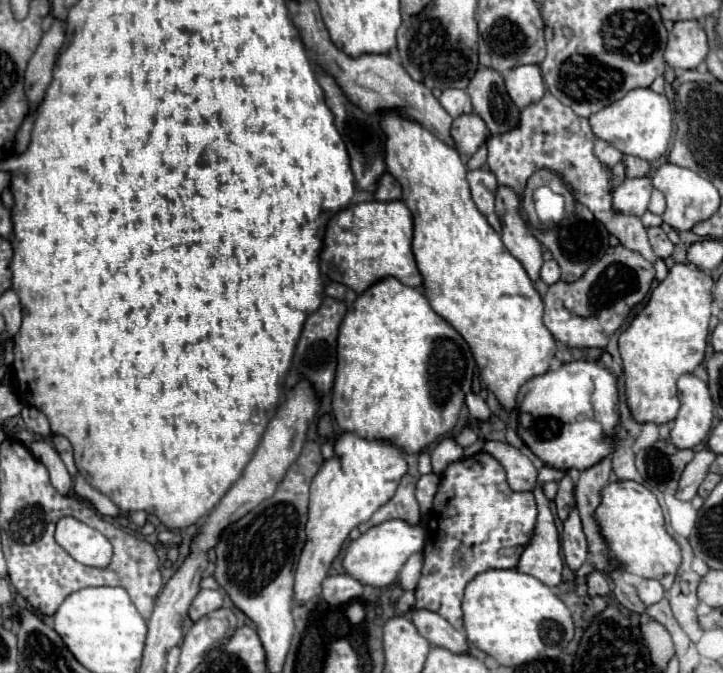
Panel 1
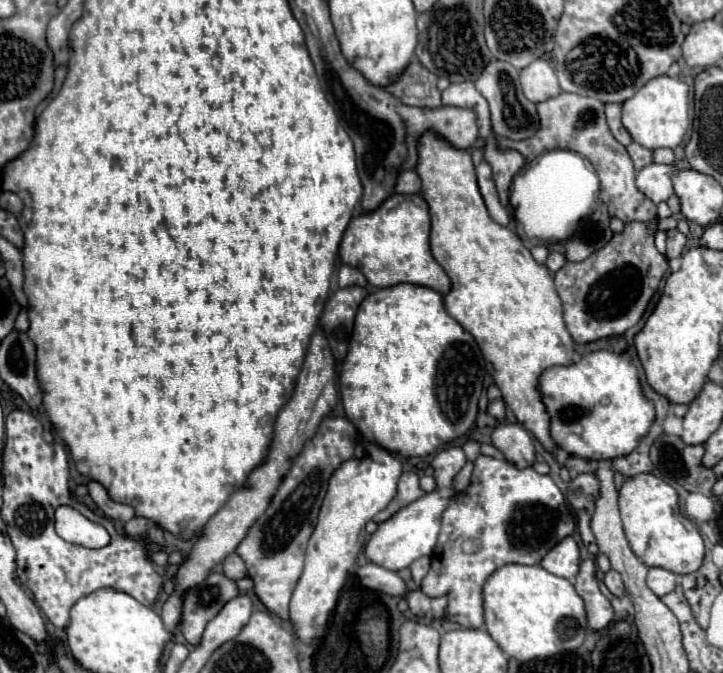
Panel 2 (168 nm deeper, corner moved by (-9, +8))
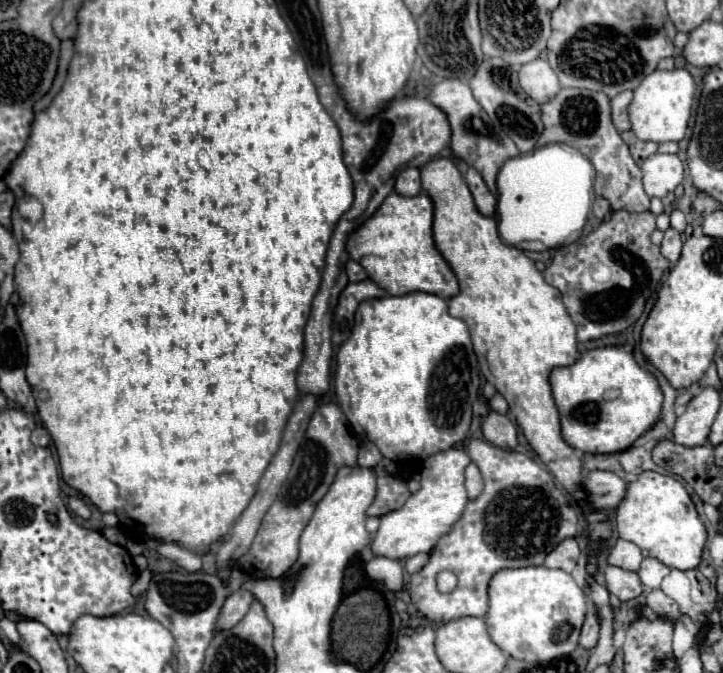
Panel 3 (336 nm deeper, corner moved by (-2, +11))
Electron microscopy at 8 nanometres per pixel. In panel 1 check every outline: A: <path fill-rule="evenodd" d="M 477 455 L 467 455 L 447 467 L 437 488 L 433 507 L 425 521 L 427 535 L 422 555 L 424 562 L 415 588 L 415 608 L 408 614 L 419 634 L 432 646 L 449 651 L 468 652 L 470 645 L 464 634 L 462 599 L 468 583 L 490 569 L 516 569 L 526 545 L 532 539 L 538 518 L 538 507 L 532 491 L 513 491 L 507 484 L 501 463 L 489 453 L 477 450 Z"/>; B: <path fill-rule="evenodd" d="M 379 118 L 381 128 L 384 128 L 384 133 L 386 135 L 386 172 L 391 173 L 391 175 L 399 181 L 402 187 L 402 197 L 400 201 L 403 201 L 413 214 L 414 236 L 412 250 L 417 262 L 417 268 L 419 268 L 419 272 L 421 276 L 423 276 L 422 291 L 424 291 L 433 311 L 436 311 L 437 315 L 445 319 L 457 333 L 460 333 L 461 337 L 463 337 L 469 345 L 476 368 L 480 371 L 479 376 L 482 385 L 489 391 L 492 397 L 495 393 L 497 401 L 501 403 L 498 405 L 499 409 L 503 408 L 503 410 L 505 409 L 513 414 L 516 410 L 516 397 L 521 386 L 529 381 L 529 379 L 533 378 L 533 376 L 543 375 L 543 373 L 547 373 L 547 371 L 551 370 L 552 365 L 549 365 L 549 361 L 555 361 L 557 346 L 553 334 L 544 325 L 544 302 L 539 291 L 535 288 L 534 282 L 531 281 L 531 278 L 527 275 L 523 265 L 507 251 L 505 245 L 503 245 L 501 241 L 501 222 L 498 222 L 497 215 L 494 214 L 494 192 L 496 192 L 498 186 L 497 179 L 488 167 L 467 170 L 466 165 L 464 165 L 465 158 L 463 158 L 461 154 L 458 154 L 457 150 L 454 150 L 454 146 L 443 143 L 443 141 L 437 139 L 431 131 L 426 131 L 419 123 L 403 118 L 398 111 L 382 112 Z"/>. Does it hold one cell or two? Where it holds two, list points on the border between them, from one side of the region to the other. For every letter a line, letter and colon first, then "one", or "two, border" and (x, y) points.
A: two, border (415, 608), (424, 607), (434, 610), (453, 626), (463, 630)
B: two, border (468, 170), (465, 178), (469, 185), (470, 197), (477, 210), (499, 234)

